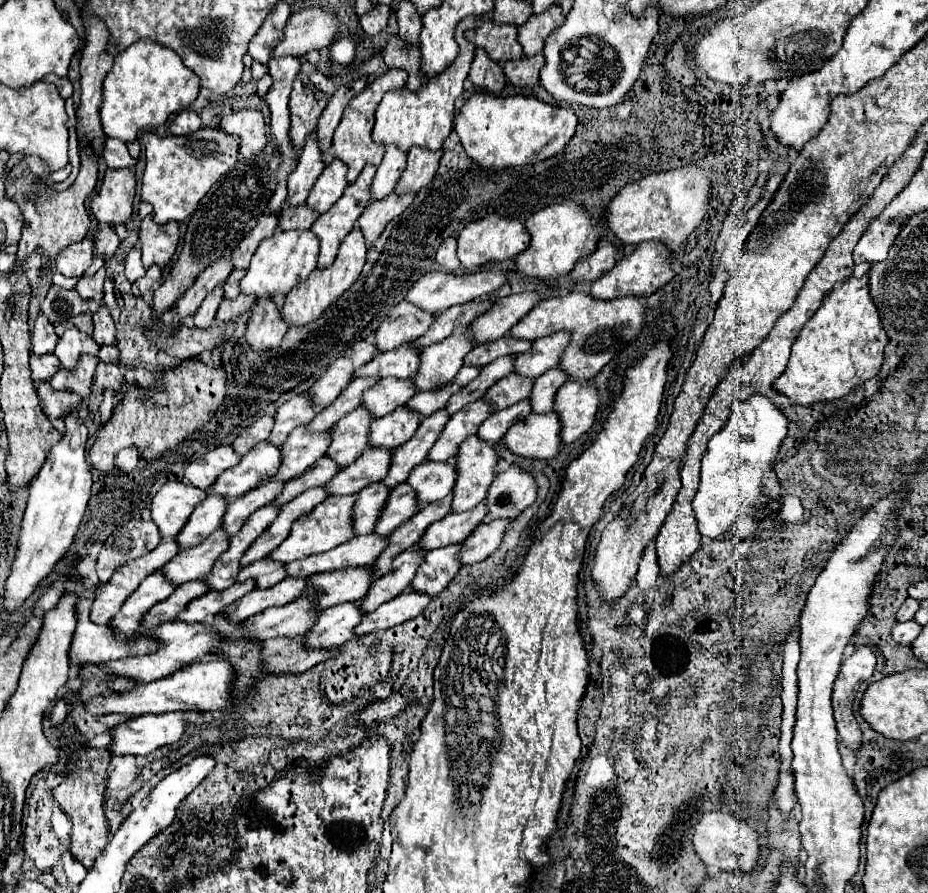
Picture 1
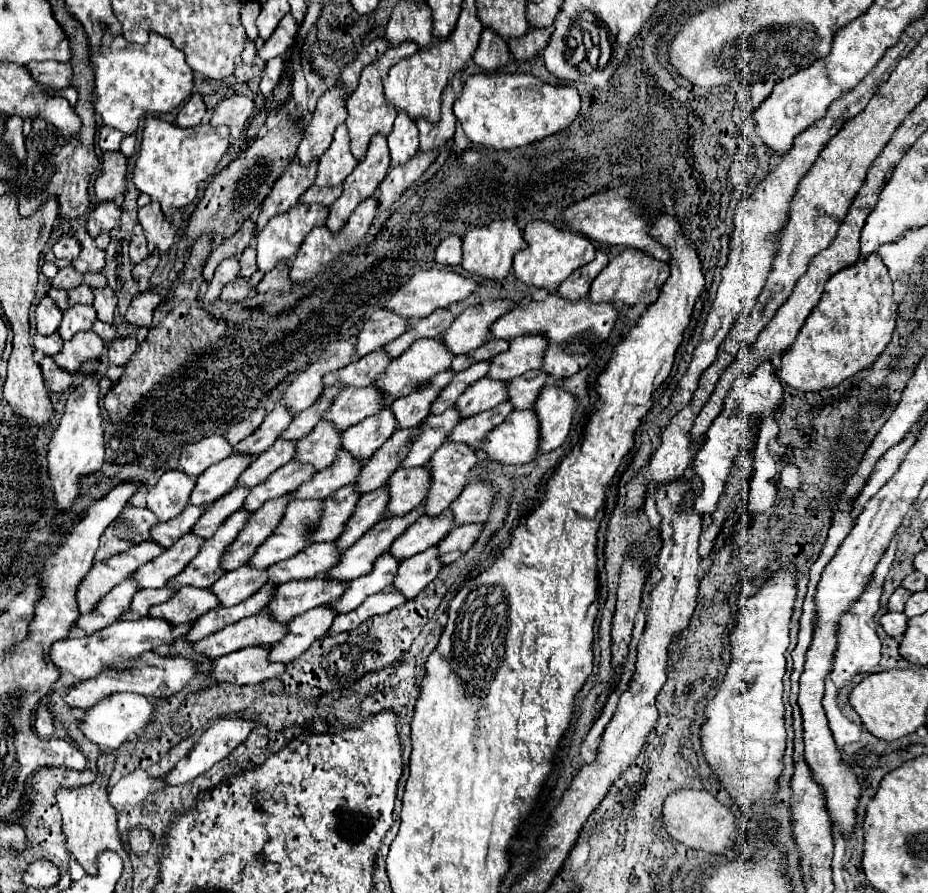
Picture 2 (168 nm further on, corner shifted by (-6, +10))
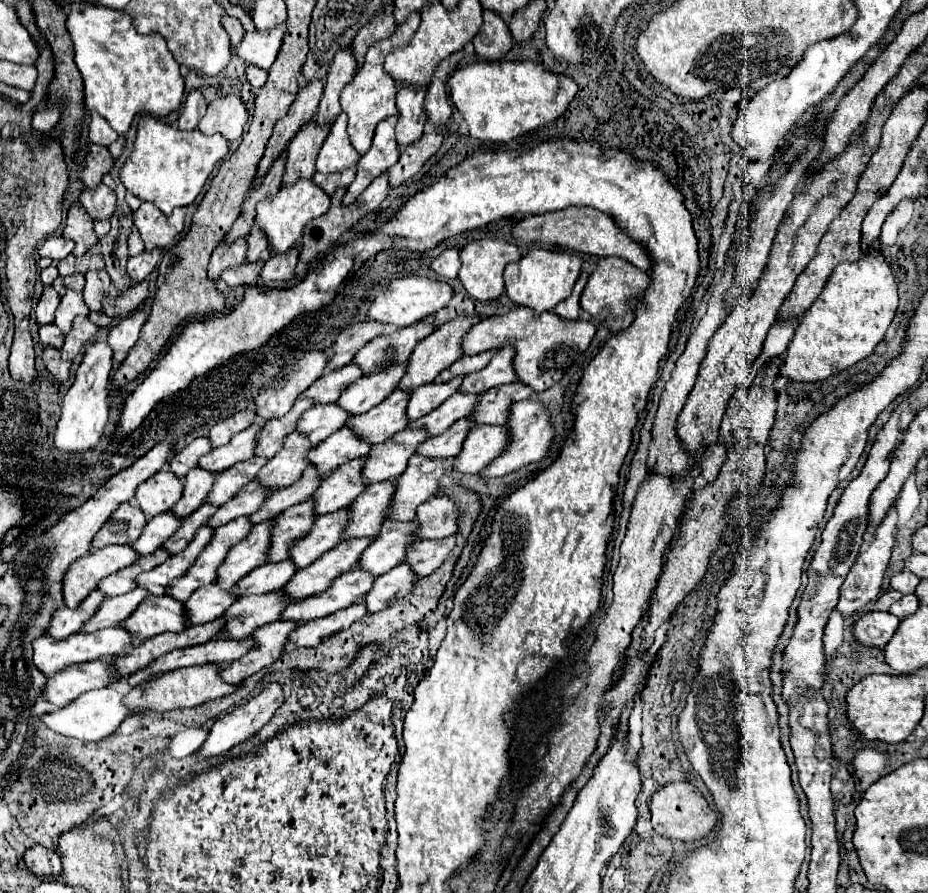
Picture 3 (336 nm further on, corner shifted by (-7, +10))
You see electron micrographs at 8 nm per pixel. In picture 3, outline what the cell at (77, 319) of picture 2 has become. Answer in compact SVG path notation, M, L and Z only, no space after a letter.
M69 289L69 293L65 293L65 295L61 297L61 305L57 307L55 325L57 325L63 333L69 333L71 323L73 323L73 319L75 319L77 315L87 317L87 315L89 315L89 309L87 309L81 293Z

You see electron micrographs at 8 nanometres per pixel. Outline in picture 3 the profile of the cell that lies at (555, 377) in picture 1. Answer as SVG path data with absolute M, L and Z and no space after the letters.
M511 383L511 385L503 385L503 387L489 389L489 391L481 393L479 405L477 405L477 409L473 409L469 419L473 419L475 425L483 425L483 423L503 425L507 415L509 415L511 393L519 387L523 387L523 385L521 383Z

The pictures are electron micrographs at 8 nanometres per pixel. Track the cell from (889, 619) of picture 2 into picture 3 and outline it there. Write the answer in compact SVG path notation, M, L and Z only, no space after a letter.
M869 611L863 613L855 623L853 623L853 635L855 641L861 643L863 647L883 647L889 637L899 627L899 619L891 613L881 613L881 611Z

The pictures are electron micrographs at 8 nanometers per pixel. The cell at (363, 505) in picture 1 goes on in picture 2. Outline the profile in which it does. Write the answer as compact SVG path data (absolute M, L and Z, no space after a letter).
M346 485L346 487L338 489L336 493L332 493L324 501L322 519L320 519L318 529L312 535L312 543L336 541L340 537L340 533L344 533L346 523L350 521L360 497L362 495L356 493L356 485Z

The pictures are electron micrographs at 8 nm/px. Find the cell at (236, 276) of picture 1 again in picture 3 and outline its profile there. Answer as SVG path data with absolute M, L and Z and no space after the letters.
M257 225L249 231L247 235L247 261L257 261L263 259L267 261L271 257L269 253L269 241L265 241L265 237L261 237L261 229L257 229Z

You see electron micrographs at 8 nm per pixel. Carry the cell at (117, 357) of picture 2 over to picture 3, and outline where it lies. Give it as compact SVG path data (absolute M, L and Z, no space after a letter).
M139 309L135 313L131 313L129 317L125 317L123 321L119 321L117 325L113 325L109 331L109 337L107 337L107 343L111 345L111 349L127 353L131 349L131 345L139 339L139 331L141 331L145 319L147 319L145 311Z

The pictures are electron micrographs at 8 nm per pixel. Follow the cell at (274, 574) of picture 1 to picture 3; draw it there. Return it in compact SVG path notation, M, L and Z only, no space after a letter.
M211 583L205 587L199 587L187 601L185 601L185 615L189 617L189 625L201 625L201 623L209 623L215 621L217 617L221 617L221 613L233 603L237 601L235 595L231 595L229 591L221 589L219 585Z

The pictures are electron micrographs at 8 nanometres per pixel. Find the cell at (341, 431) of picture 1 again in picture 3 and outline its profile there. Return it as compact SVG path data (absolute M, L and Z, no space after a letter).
M289 433L289 437L285 437L285 445L281 447L281 451L265 463L265 467L261 469L261 473L257 473L255 479L269 491L277 491L295 483L301 477L303 469L309 467L309 449L311 445L305 435Z

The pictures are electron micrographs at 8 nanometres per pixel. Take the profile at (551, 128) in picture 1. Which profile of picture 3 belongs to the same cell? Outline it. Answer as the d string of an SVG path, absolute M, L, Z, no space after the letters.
M475 61L451 73L449 95L463 113L469 133L481 141L511 141L561 117L577 93L571 77L551 73L533 61Z

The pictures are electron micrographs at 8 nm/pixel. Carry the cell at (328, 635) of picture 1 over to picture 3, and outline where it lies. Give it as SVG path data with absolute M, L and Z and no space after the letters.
M275 621L273 625L263 625L261 629L255 629L249 637L253 637L257 645L249 649L249 653L241 659L225 665L221 671L221 679L229 685L239 685L249 675L261 671L263 667L269 667L281 657L283 645L287 643L287 635L295 627L297 623L291 621Z

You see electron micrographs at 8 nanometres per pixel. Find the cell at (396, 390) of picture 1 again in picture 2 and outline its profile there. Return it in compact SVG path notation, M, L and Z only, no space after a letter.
M368 385L364 389L344 389L322 419L332 421L338 429L348 429L350 425L356 425L364 421L364 417L380 413L380 409L386 407L384 393L380 393L376 385Z

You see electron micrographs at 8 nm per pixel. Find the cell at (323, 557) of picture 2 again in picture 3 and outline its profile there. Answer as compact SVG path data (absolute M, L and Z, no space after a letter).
M281 561L281 563L265 563L251 573L247 573L237 585L239 595L263 595L277 591L285 587L285 583L291 579L291 575L297 571L297 567L291 561Z

